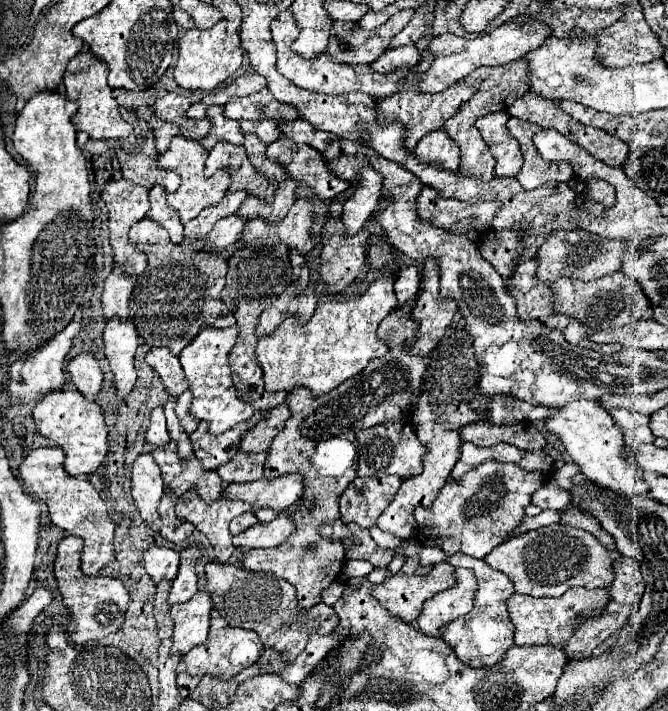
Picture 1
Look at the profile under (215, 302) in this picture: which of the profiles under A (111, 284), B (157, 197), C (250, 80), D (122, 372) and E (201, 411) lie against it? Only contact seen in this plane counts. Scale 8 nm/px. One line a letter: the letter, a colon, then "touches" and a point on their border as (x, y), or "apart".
A: touches (130, 296)
B: touches (165, 228)
C: apart
D: touches (136, 328)
E: touches (198, 332)

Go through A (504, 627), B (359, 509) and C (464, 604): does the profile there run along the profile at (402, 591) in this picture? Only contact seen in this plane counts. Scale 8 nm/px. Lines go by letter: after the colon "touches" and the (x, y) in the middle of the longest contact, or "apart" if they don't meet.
A: touches (451, 564)
B: apart
C: touches (438, 592)

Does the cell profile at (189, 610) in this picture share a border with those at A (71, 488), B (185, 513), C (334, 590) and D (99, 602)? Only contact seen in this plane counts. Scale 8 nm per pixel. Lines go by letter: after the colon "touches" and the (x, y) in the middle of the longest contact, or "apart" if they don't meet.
A: apart
B: apart
C: apart
D: apart

